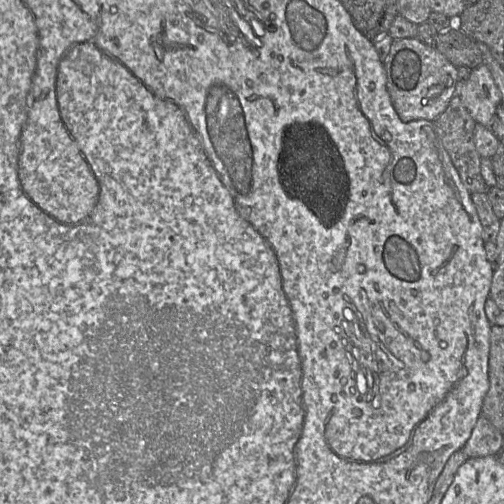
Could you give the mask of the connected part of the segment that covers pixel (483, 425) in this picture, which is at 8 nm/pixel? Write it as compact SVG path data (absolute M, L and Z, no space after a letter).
M480 415L471 436L461 449L468 458L497 456L502 450L503 434Z

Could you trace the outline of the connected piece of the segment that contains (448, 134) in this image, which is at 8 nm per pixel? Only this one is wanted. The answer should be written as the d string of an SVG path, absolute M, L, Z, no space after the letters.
M458 94L452 97L447 108L433 121L433 124L436 135L449 154L465 188L470 193L487 193L489 187L481 175L481 157L474 143L476 122L462 104Z

